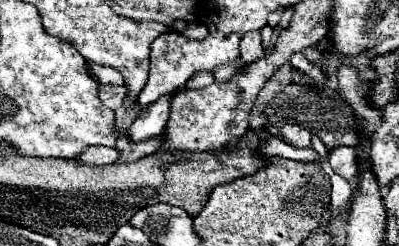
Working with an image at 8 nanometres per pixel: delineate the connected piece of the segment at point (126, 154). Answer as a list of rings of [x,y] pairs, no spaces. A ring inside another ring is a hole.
[[[120,135],[120,137],[118,137],[118,143],[116,143],[116,147],[118,147],[118,151],[120,151],[120,157],[118,157],[116,163],[138,161],[138,159],[142,159],[142,157],[146,157],[146,155],[156,153],[160,145],[162,145],[162,135],[158,135],[158,137],[150,139],[150,141],[138,141],[138,143],[130,141],[126,135]]]

